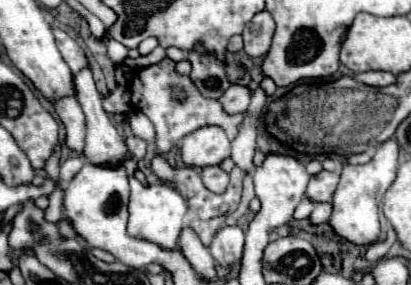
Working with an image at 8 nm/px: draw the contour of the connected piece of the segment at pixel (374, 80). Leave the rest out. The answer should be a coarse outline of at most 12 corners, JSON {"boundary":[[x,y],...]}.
{"boundary":[[361,72],[355,78],[367,86],[389,86],[391,72]]}

